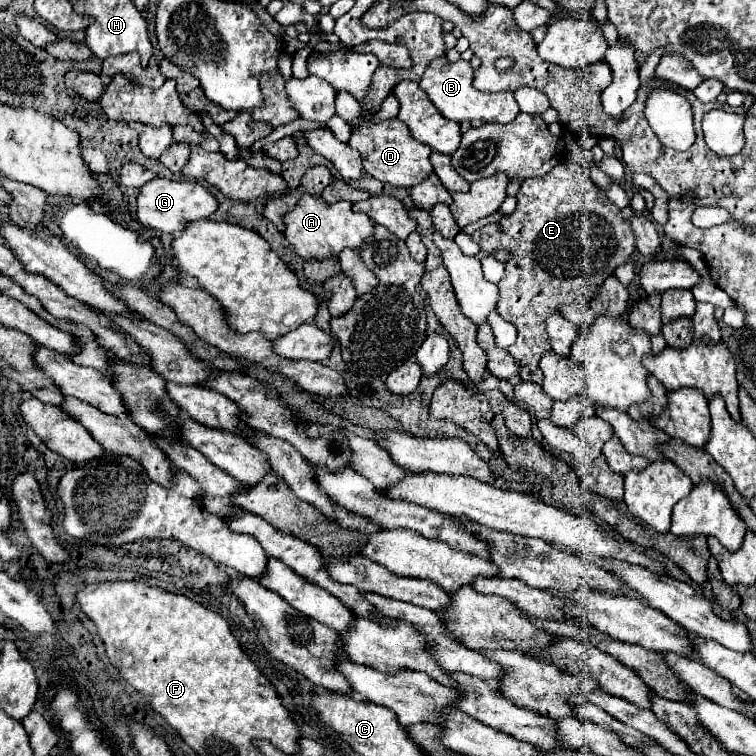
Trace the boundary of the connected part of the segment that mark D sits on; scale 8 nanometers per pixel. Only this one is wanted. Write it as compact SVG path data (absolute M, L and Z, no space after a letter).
M388 119L382 121L378 125L372 125L368 121L362 121L358 125L352 125L352 137L350 137L350 147L360 151L362 159L364 159L364 169L368 175L372 175L374 179L382 181L382 183L390 183L394 187L404 187L410 189L416 183L422 183L430 173L432 173L432 165L428 161L432 149L420 141L416 141L408 127L400 121L400 119Z

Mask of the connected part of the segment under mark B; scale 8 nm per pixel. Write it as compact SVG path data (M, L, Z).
M438 57L430 63L430 67L426 69L420 87L428 93L428 97L432 99L432 103L438 107L438 111L456 123L462 121L484 121L484 123L510 123L518 113L518 103L514 99L514 91L504 91L500 95L490 95L490 93L482 93L478 89L472 87L472 77L474 77L474 69L470 67L470 61L456 61L452 65L448 65L446 57Z

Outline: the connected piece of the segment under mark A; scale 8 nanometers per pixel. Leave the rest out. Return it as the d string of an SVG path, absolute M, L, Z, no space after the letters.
M302 195L298 205L284 215L286 221L286 239L296 247L296 253L302 259L330 259L338 257L344 249L360 249L374 231L374 223L364 213L354 213L352 203L338 201L334 205L328 205L320 197Z

